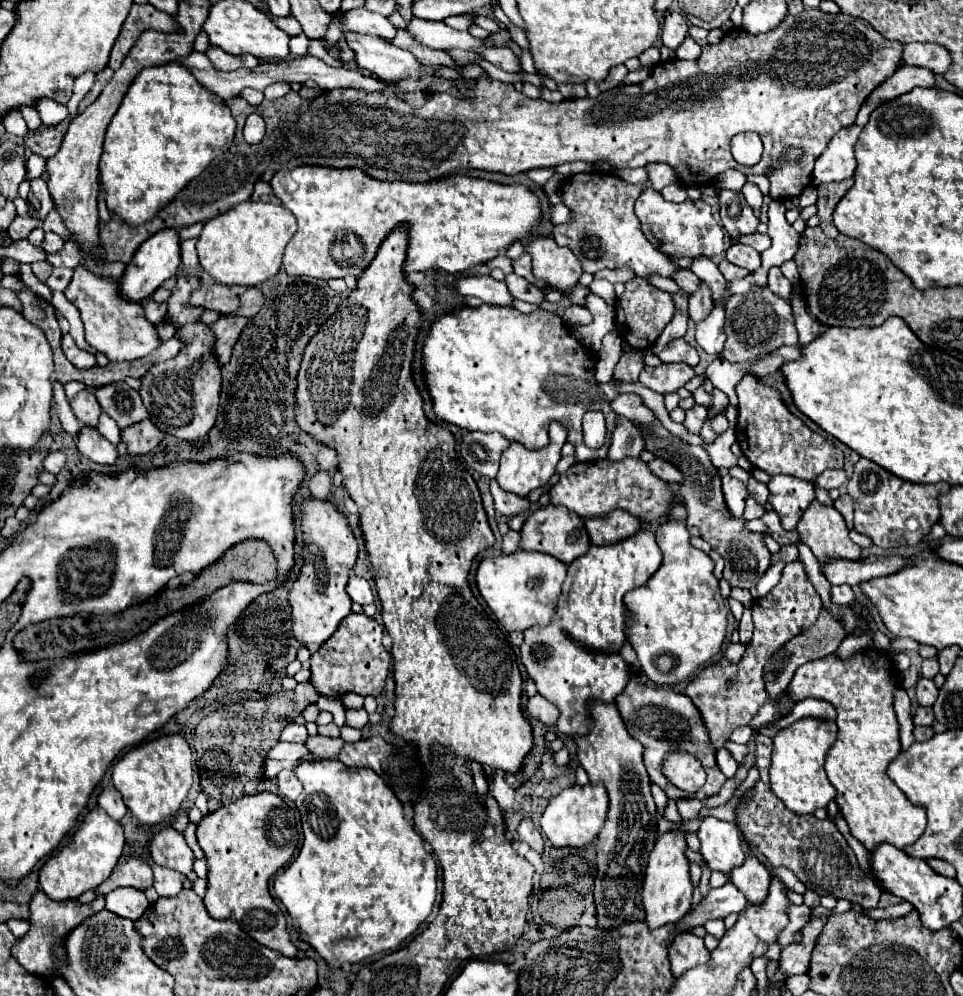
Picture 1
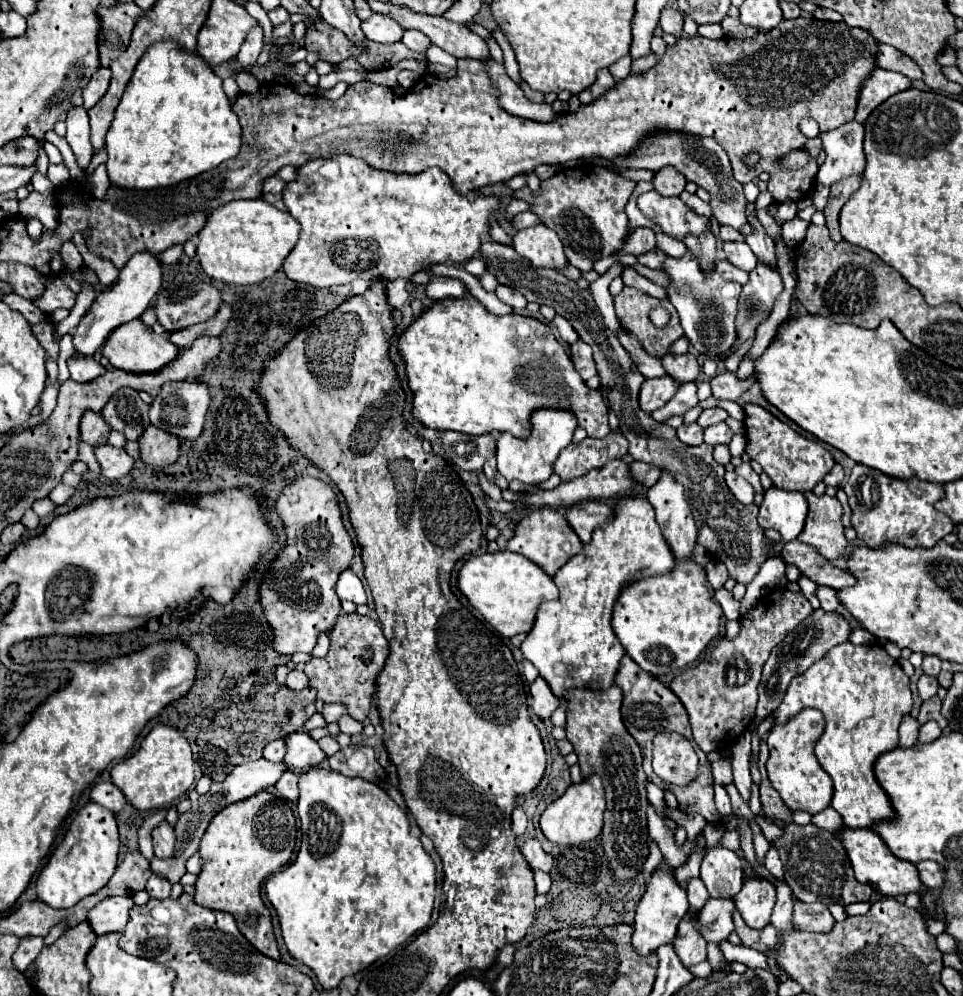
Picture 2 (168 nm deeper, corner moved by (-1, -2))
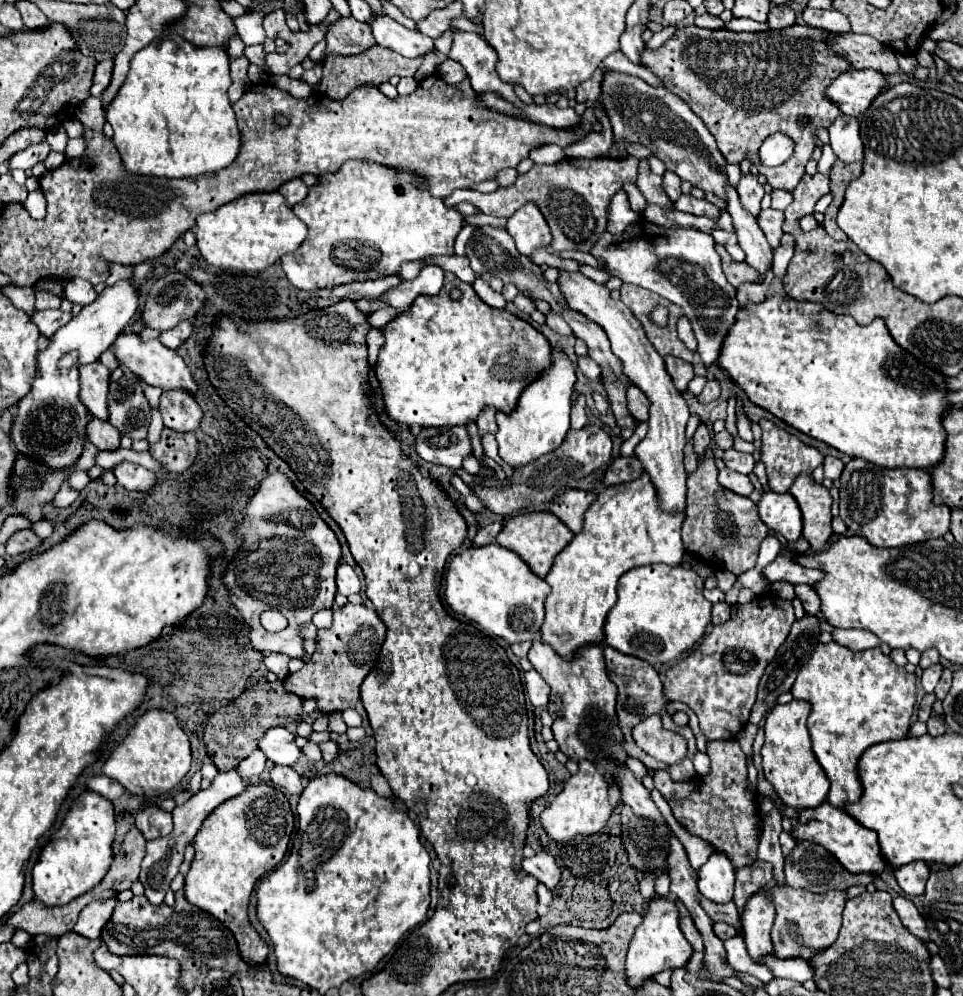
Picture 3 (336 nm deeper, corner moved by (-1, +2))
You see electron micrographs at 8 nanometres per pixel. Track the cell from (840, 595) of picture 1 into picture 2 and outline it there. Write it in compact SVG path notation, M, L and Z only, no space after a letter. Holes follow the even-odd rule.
M818 586L816 588L816 598L820 600L820 608L826 612L834 612L838 608L836 602L836 590L828 588L828 586Z

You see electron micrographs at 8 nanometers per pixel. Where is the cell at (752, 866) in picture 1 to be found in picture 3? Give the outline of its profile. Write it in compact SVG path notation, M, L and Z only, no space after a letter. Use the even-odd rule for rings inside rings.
M772 886L758 890L742 910L742 934L746 940L748 954L756 962L760 962L764 954L772 954L770 928L776 910L772 910L772 898L768 898L768 890L772 890Z

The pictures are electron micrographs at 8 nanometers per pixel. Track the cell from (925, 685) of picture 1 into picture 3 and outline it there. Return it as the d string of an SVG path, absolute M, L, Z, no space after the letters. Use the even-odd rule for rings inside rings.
M936 664L936 666L930 666L930 668L924 670L924 674L922 674L924 692L928 692L928 694L934 692L934 688L936 688L936 684L940 680L940 674L942 674L942 664Z

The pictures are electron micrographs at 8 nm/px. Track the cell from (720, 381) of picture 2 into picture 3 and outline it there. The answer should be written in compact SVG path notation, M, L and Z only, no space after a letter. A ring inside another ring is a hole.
M710 378L702 390L702 394L698 396L700 402L712 402L712 400L718 400L720 396L720 382L716 378Z

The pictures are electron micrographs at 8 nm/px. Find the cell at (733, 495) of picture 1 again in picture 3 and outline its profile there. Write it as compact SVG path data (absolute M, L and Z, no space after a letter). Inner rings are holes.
M728 468L720 470L718 482L720 482L724 488L728 488L728 490L740 494L740 496L750 496L752 490L754 490L754 486L752 486L752 482L748 480L748 476L738 474L738 472L732 472L732 470L728 470Z

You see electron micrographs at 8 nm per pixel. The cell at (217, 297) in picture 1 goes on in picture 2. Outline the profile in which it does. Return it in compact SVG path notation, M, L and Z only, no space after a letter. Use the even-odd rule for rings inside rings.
M194 274L174 276L174 280L162 284L162 288L156 292L156 298L154 298L156 318L164 326L166 332L176 332L176 330L182 330L182 328L188 328L192 324L212 318L212 314L216 314L220 304L222 304L220 292L212 284L198 280Z

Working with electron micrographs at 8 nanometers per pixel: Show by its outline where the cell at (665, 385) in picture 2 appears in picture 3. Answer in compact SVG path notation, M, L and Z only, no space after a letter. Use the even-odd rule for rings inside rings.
M634 385L628 388L628 410L638 422L648 420L648 400L646 400L644 392L636 390Z

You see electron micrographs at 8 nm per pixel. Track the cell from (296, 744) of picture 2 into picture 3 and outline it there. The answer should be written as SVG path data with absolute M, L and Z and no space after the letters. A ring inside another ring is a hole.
M270 728L260 740L260 750L274 764L294 766L302 758L302 750L296 746L294 738L294 732L288 732L288 728Z

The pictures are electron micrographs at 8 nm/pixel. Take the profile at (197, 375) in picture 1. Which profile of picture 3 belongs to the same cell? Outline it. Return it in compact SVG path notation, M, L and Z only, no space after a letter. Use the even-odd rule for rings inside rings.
M166 390L160 396L160 414L164 426L176 432L194 432L202 422L202 408L188 390Z

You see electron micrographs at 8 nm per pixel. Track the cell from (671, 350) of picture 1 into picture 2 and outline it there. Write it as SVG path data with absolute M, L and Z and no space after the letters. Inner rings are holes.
M690 352L688 354L666 354L662 358L662 366L676 384L692 382L700 374L700 364L696 356L692 356Z

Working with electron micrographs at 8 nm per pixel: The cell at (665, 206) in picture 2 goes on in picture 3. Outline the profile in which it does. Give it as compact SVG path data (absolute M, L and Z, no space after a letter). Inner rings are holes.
M640 166L640 176L638 176L638 180L636 180L636 186L638 186L638 190L644 194L644 198L646 198L646 202L648 204L656 204L656 206L660 206L660 208L664 208L664 210L674 210L674 202L664 194L664 188L662 188L662 178L660 176L656 176L656 174L652 174L650 170L648 170L648 166Z

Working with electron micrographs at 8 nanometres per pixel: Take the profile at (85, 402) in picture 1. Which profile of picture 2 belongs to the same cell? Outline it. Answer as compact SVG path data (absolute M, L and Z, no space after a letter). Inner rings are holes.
M88 410L88 414L84 414L80 422L80 438L96 448L104 446L108 442L108 436L110 436L110 426L104 422L104 418Z

